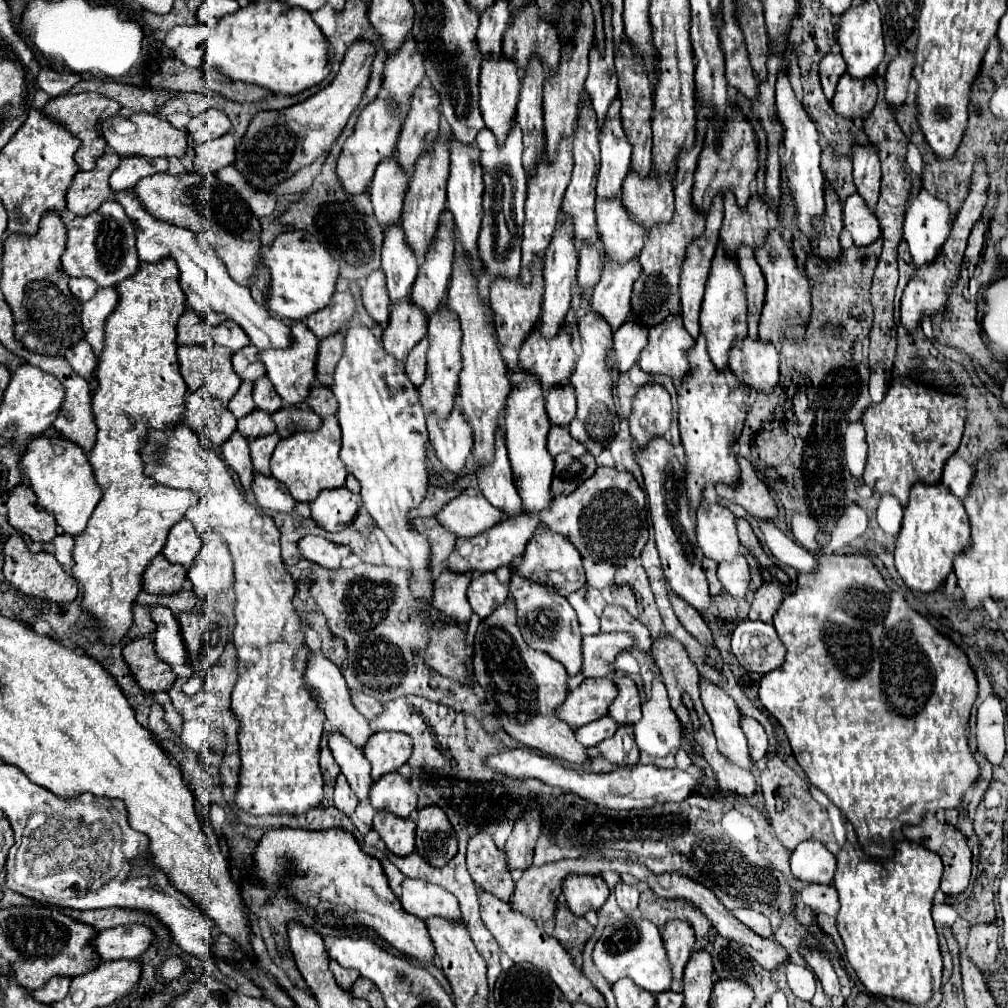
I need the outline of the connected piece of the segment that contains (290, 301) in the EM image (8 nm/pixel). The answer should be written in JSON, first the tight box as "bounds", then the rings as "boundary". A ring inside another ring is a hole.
{"bounds":[262,230,340,322],"boundary":[[[296,230],[280,234],[274,240],[272,248],[268,252],[262,252],[262,262],[270,268],[272,274],[270,294],[268,294],[270,314],[286,322],[298,322],[306,320],[310,314],[328,306],[340,270],[338,262],[330,256],[326,246],[320,240],[316,240],[310,232]]]}

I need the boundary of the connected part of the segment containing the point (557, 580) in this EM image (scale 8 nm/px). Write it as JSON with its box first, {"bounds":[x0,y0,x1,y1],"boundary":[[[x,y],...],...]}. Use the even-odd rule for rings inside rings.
{"bounds":[514,528,586,596],"boundary":[[[540,528],[534,538],[528,542],[526,552],[522,562],[514,568],[514,572],[518,576],[524,576],[528,580],[534,580],[536,584],[546,586],[550,592],[558,594],[558,596],[568,596],[572,592],[578,592],[586,586],[586,576],[584,576],[584,566],[582,566],[582,556],[578,554],[578,550],[564,538],[558,534],[550,534],[546,528]]]}

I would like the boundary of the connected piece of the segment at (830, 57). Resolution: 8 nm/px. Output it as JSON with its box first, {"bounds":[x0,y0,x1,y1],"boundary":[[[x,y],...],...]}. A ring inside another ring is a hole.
{"bounds":[818,52,846,100],"boundary":[[[830,52],[820,60],[818,74],[820,74],[820,82],[822,82],[822,88],[824,88],[824,94],[828,100],[834,96],[836,84],[844,72],[846,72],[846,64],[844,64],[844,58],[840,54]]]}

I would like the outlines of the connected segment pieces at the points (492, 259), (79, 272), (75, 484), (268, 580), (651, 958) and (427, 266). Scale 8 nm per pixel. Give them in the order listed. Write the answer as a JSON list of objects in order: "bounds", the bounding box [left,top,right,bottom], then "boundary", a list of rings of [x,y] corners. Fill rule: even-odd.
[{"bounds":[476,122,526,276],"boundary":[[[512,122],[510,132],[500,146],[496,136],[482,128],[476,136],[480,148],[480,166],[484,170],[484,220],[480,230],[480,256],[488,276],[518,276],[520,272],[520,242],[524,224],[524,200],[526,200],[526,172],[522,168],[522,130]]]},{"bounds":[60,200,140,286],"boundary":[[[106,200],[88,216],[76,216],[66,224],[68,244],[60,258],[68,276],[88,276],[98,286],[114,286],[138,272],[140,260],[136,252],[136,232],[132,220],[116,200]]]},{"bounds":[20,438,102,536],"boundary":[[[34,438],[30,442],[30,448],[24,452],[20,466],[30,480],[38,504],[56,516],[58,526],[70,536],[82,534],[96,504],[102,498],[102,490],[94,478],[84,450],[70,440]]]},{"bounds":[144,424,324,816],"boundary":[[[178,424],[166,432],[150,432],[150,442],[144,448],[146,474],[156,482],[174,488],[194,490],[198,502],[188,508],[186,518],[192,520],[198,534],[206,530],[216,530],[226,540],[228,550],[234,558],[234,592],[236,592],[236,628],[232,632],[238,650],[238,682],[232,692],[232,710],[240,720],[240,786],[236,794],[236,804],[254,814],[294,814],[300,816],[310,808],[318,806],[324,798],[324,778],[318,768],[320,758],[320,736],[324,728],[324,712],[314,702],[310,690],[304,684],[304,670],[310,656],[302,632],[302,618],[296,612],[294,596],[296,582],[288,574],[280,556],[280,532],[274,520],[260,512],[260,508],[248,504],[240,490],[236,488],[232,474],[214,450],[202,446],[200,438]]]},{"bounds":[592,914,672,994],"boundary":[[[640,914],[628,916],[624,920],[614,922],[612,926],[606,926],[604,934],[600,936],[600,940],[594,948],[592,958],[594,958],[596,968],[602,972],[602,976],[612,984],[616,980],[628,976],[638,986],[642,986],[644,990],[648,990],[652,994],[670,990],[672,970],[670,970],[668,954],[666,954],[666,948],[662,942],[662,934],[654,922],[642,918]]]},{"bounds":[410,208,456,314],"boundary":[[[446,208],[442,212],[442,218],[438,220],[434,240],[428,246],[426,258],[420,264],[420,270],[410,294],[410,298],[426,314],[436,312],[438,306],[442,306],[444,302],[452,260],[454,260],[454,246],[456,246],[456,226],[454,226],[452,214]]]}]

